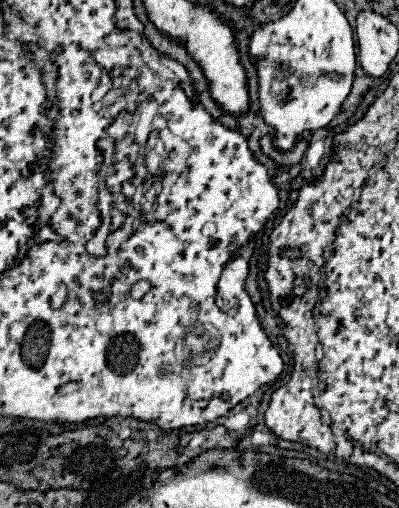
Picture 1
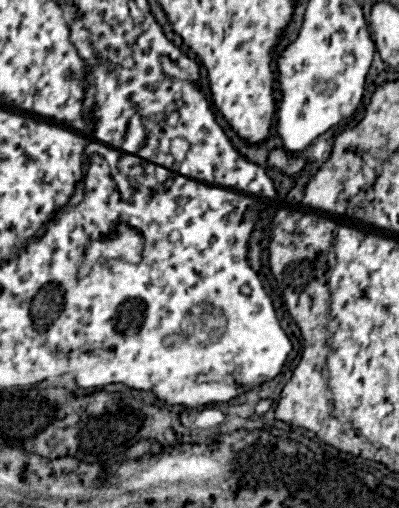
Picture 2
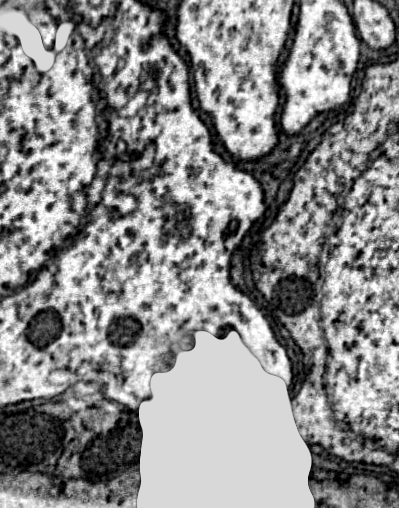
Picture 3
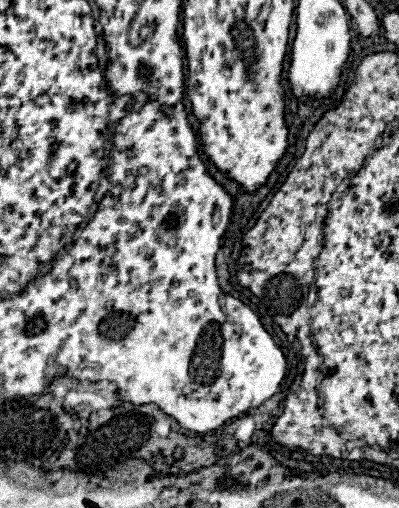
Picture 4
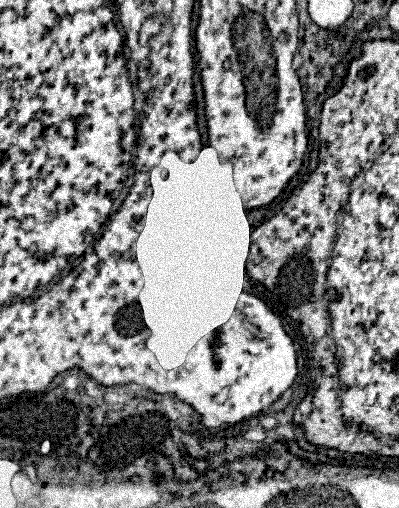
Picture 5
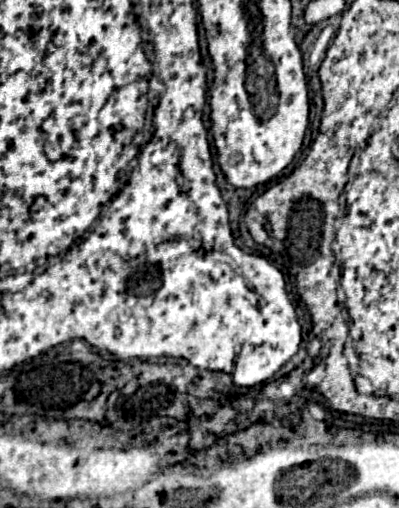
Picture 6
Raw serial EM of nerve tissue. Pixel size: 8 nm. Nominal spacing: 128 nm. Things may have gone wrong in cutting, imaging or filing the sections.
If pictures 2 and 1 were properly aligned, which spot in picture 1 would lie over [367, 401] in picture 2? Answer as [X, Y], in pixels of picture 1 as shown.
[364, 415]

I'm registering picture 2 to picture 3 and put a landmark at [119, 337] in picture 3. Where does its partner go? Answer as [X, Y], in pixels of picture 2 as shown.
[126, 310]

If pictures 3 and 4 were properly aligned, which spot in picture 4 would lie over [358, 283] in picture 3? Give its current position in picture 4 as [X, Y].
[347, 287]

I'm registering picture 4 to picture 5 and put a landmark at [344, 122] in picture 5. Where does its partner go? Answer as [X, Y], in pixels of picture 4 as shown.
[335, 125]

